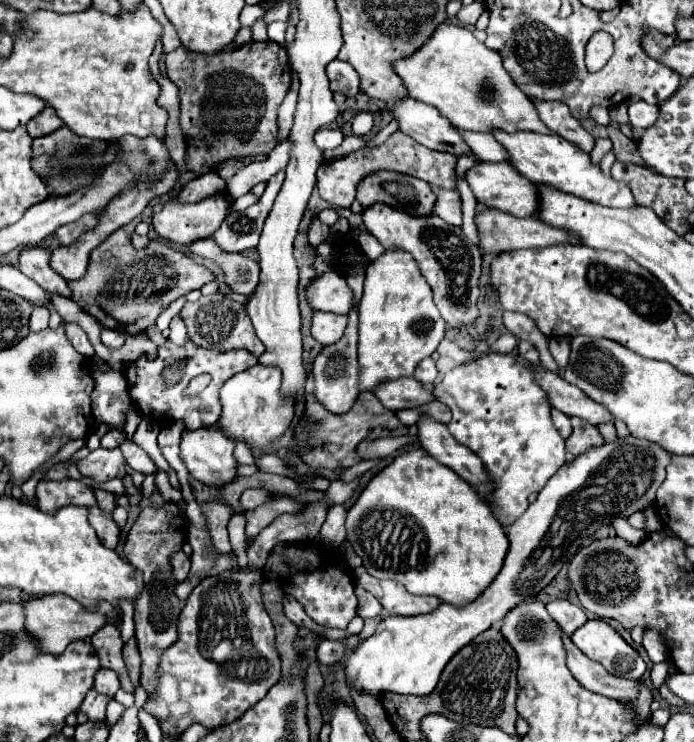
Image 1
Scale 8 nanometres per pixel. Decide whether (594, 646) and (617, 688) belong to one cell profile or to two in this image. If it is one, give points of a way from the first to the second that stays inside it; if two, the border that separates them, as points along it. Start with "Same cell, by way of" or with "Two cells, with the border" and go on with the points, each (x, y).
Two cells, with the border (571, 636), (574, 645), (592, 661), (597, 661), (600, 665), (603, 665), (608, 673), (616, 677), (639, 681)

